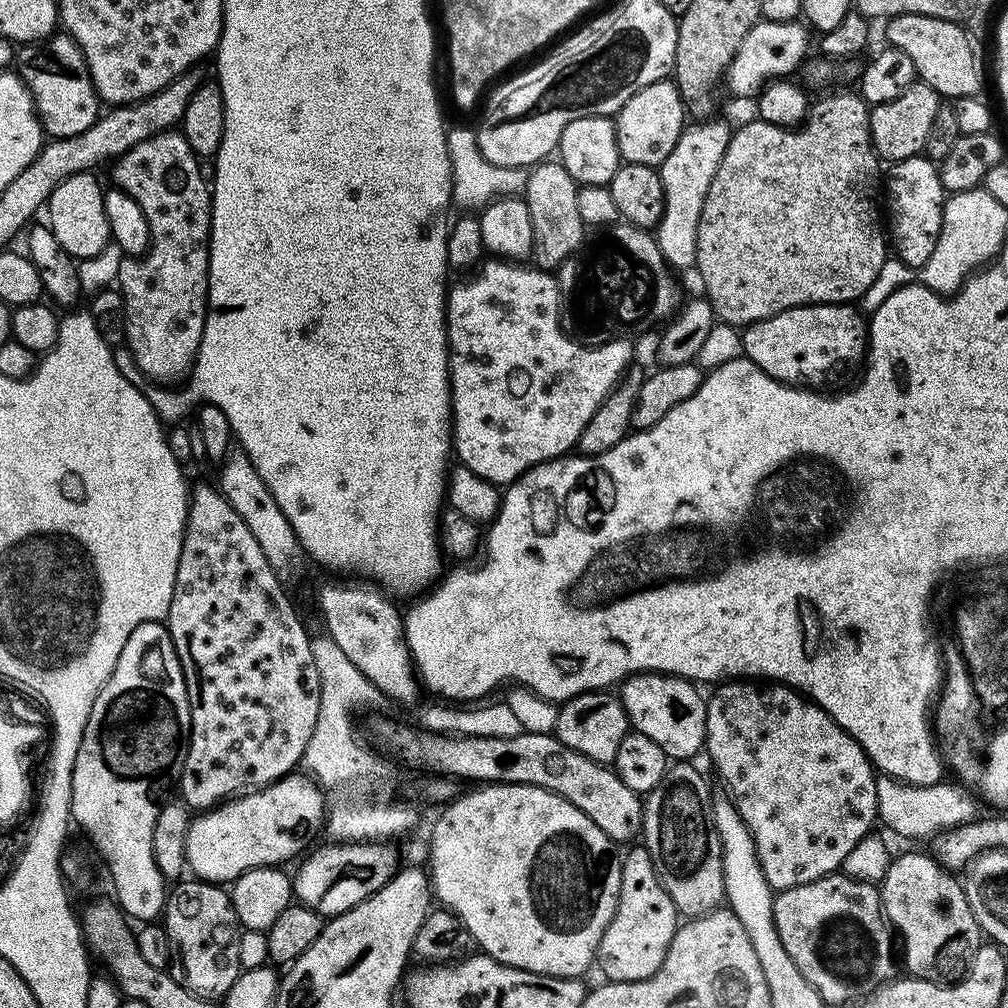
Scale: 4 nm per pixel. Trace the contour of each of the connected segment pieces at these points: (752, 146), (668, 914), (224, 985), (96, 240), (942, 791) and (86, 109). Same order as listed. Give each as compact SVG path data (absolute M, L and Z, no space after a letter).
M855 91L832 92L820 101L811 105L808 119L802 126L783 128L777 124L767 124L762 119L753 118L749 124L737 127L733 131L730 142L726 146L726 154L722 154L722 162L718 166L718 174L714 174L714 182L710 182L710 190L706 194L706 202L702 206L702 218L698 218L698 250L696 251L695 271L700 271L700 280L704 283L703 295L712 303L712 310L717 321L737 326L747 326L759 320L769 320L771 316L782 314L791 308L801 308L807 304L852 304L870 290L874 278L878 278L878 270L882 270L885 260L889 259L890 248L884 245L886 228L880 225L882 208L876 205L876 191L882 188L882 161L876 155L870 138L868 125L869 105Z
M637 846L623 853L620 861L620 897L614 918L596 948L595 963L608 980L650 978L662 966L678 927L678 913L662 886L647 848Z
M199 878L181 879L175 887L167 893L162 913L162 923L178 961L174 975L194 995L219 1001L242 971L238 962L238 938L242 929L236 921L231 895L221 885Z
M79 172L70 178L66 178L52 191L46 205L46 213L48 212L46 223L51 228L54 238L58 238L58 242L62 242L62 250L69 252L77 261L90 259L92 256L99 254L110 243L112 235L106 220L105 189L100 188L99 182L94 177L95 175L92 172Z
M881 775L876 781L876 815L879 823L884 823L890 831L897 832L908 840L927 841L949 828L956 828L960 824L968 824L977 819L977 797L955 783L948 783L906 784L893 780L891 776Z
M53 34L47 40L25 44L15 53L14 68L28 87L40 118L41 129L61 140L90 130L102 115L102 101L88 73L82 50L67 34Z

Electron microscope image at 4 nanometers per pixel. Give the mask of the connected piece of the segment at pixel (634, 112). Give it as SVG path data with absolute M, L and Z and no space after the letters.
M665 78L638 90L638 94L634 94L634 98L630 98L630 102L626 102L626 106L616 113L614 123L621 161L656 168L670 158L686 127L686 109L679 86Z

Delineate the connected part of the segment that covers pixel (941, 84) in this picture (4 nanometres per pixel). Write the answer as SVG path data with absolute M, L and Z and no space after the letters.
M922 14L893 16L887 21L887 43L904 51L910 62L914 62L917 77L931 86L940 97L980 96L980 87L983 86L984 80L980 77L980 64L976 61L975 50L972 49L973 37L956 23L955 19L943 20Z

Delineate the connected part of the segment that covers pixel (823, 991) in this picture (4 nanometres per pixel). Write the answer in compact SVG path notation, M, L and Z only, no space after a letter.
M845 874L823 876L821 880L806 886L776 892L772 905L782 946L786 946L790 958L794 958L794 966L798 966L798 970L802 970L802 978L806 978L806 982L818 990L825 1005L848 1004L856 999L859 1001L897 975L898 960L892 957L894 932L884 915L884 908L880 904L880 889L875 883L856 880Z

